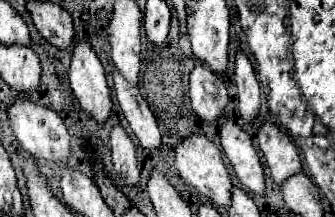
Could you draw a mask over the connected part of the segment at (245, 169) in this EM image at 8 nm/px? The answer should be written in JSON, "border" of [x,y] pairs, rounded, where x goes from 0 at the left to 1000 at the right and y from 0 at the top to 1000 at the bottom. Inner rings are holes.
{"border":[[[696,553],[660,581],[654,627],[660,627],[660,682],[678,710],[678,737],[696,765],[713,848],[743,885],[785,903],[791,802],[785,802],[785,765],[773,747],[767,691],[749,664],[749,636]]]}

